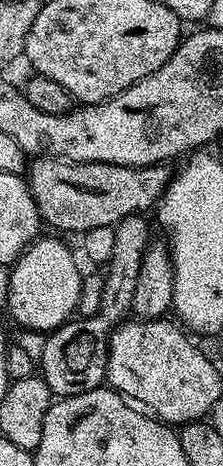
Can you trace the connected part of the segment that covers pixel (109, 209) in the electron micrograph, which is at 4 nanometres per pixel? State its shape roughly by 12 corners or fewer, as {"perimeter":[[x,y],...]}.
{"perimeter":[[37,157],[41,223],[83,236],[155,207],[171,165]]}

